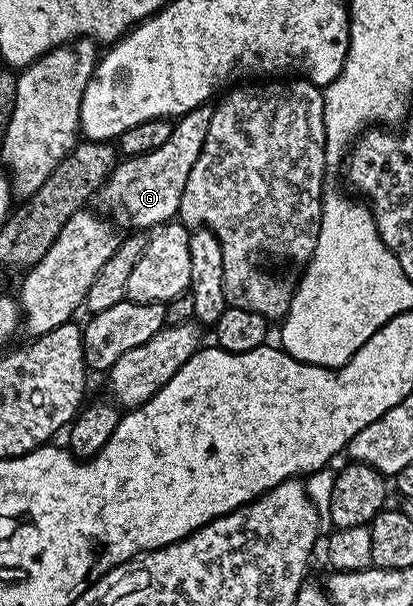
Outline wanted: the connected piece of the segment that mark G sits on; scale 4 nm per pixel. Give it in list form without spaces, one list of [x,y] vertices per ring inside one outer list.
[[[212,103],[199,105],[173,124],[170,137],[163,146],[141,156],[122,159],[101,185],[95,197],[96,203],[101,203],[105,208],[111,204],[123,212],[133,230],[156,230],[162,224],[170,223],[179,213],[183,186],[187,186],[187,177],[199,159],[203,142],[207,142],[213,110]]]

